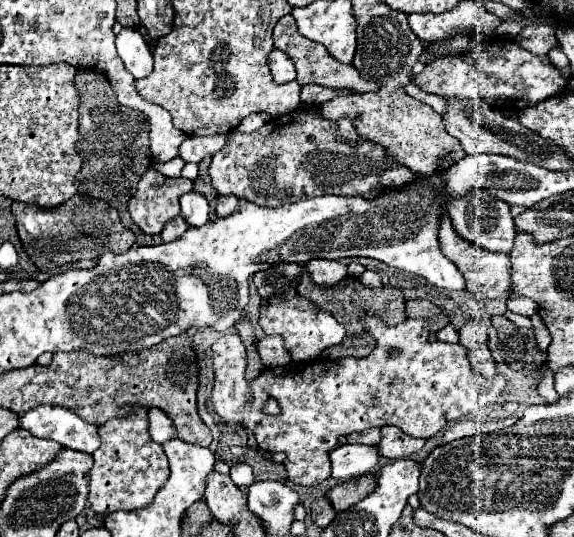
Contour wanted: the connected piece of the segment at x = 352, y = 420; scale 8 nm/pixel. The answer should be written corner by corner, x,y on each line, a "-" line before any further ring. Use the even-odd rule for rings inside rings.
362,314
364,328
376,336
378,346
366,358
318,358
290,366
278,368
264,368
264,372
254,380
246,382
245,367
247,365
247,351
238,334
224,334
212,346
214,352
214,390
212,390
212,406
214,412
234,426
236,422
244,422
256,436
256,442
266,452
284,452
288,480
302,486
314,486
330,478
330,450
334,450
340,436
348,436
352,432
362,432
366,428
382,428
386,424
398,426
402,432
414,438
432,438
438,430
442,430
448,422
468,416
476,408
494,404
502,394
506,384
502,374
496,374
494,380
488,380
476,374
470,368
468,352
460,344
438,344
429,341
428,322
423,319
407,318
396,326
386,326
380,318
-
268,398
276,398
280,404
278,416
268,416
262,412
262,404

